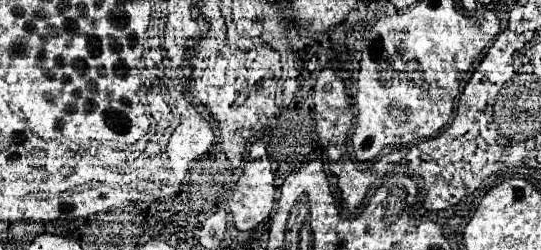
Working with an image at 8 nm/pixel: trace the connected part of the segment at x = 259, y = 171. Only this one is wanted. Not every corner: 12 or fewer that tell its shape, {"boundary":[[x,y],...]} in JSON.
{"boundary":[[253,142],[229,210],[237,230],[253,230],[273,210],[275,175]]}

